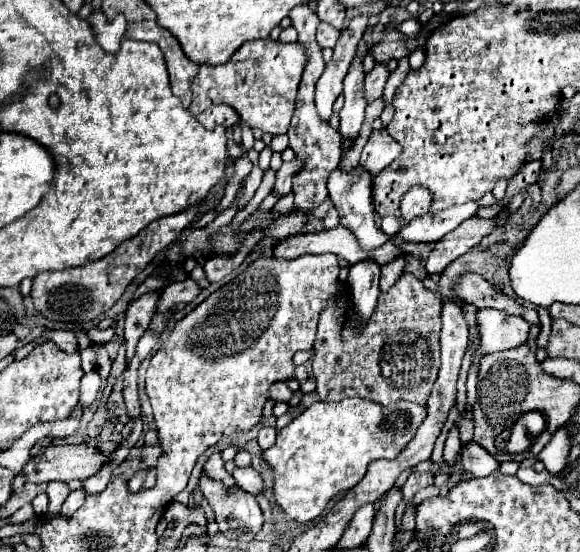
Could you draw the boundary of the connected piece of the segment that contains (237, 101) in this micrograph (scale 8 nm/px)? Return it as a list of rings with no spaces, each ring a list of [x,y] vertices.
[[[254,40],[242,44],[226,64],[216,68],[200,68],[198,78],[192,84],[190,112],[194,116],[208,110],[212,104],[232,106],[250,128],[260,128],[270,134],[286,134],[294,104],[296,88],[300,84],[308,54],[304,44],[282,44],[278,40]]]

